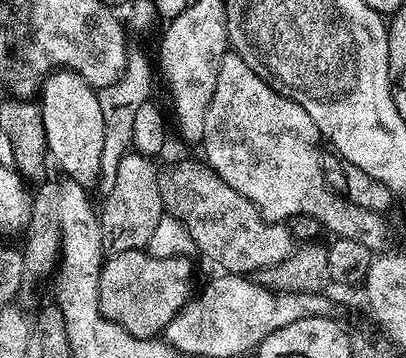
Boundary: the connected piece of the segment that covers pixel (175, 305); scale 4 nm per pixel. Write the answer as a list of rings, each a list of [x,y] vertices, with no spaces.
[[[141,249],[110,254],[104,260],[103,270],[99,276],[99,310],[101,315],[120,325],[129,335],[158,338],[192,296],[191,263],[186,257],[153,257],[149,252]]]

